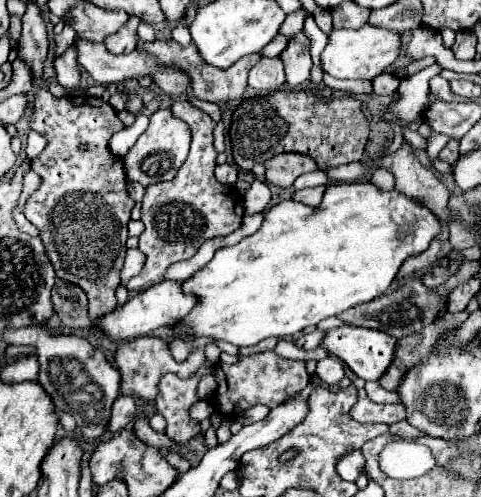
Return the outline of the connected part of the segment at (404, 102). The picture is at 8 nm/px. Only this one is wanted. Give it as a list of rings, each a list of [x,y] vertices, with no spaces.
[[[433,64],[429,68],[419,70],[413,76],[407,76],[399,84],[399,100],[393,106],[393,112],[385,112],[385,120],[389,122],[393,116],[399,116],[403,126],[411,124],[417,116],[421,116],[421,110],[425,108],[429,100],[429,80],[441,72],[439,64]]]

